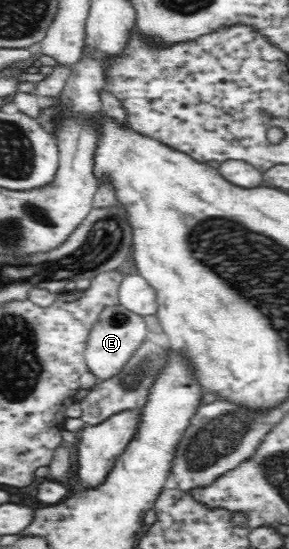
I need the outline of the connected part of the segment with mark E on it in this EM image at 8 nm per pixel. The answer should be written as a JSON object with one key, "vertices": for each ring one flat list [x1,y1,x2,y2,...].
{"vertices":[[118,304,102,310,98,321,94,324,90,337,84,349,82,359,87,370,96,375,98,381,107,380,118,375,123,370,132,353,146,339,147,326,143,316]]}

